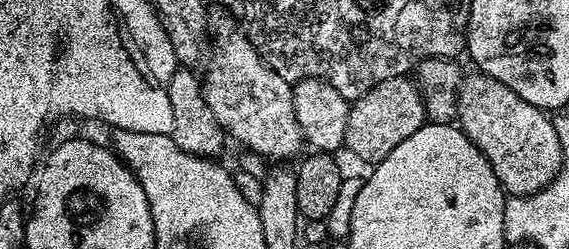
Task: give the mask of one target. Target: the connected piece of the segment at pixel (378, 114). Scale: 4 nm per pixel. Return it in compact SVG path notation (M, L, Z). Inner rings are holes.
M407 76L390 78L350 103L343 146L351 149L361 161L374 164L385 160L401 140L413 136L426 122L427 113L418 85Z

